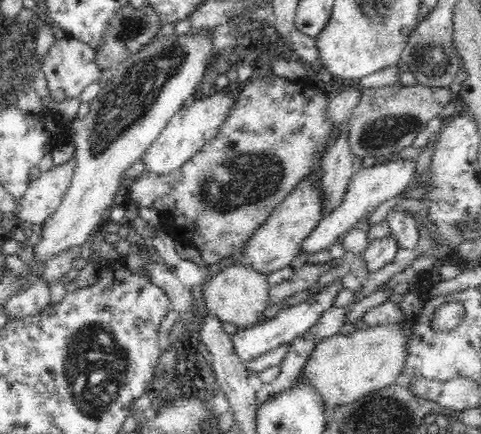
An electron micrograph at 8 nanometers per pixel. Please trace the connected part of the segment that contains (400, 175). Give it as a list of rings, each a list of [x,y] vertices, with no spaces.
[[[417,158],[414,160],[395,159],[379,166],[355,169],[341,206],[335,208],[327,218],[323,218],[319,222],[317,228],[303,240],[300,251],[309,255],[321,252],[321,250],[329,250],[339,237],[355,229],[358,222],[368,218],[383,202],[400,196],[412,182],[412,177],[416,171],[416,162]]]

